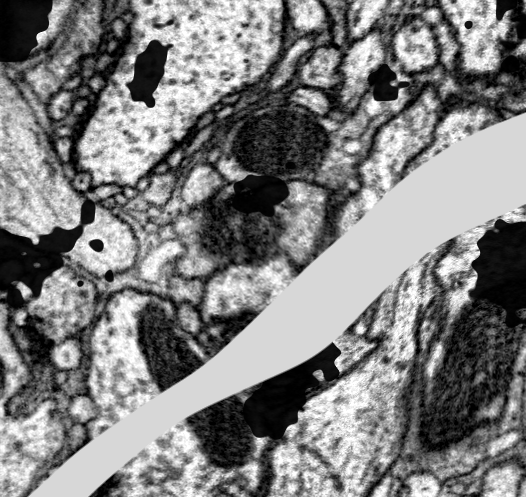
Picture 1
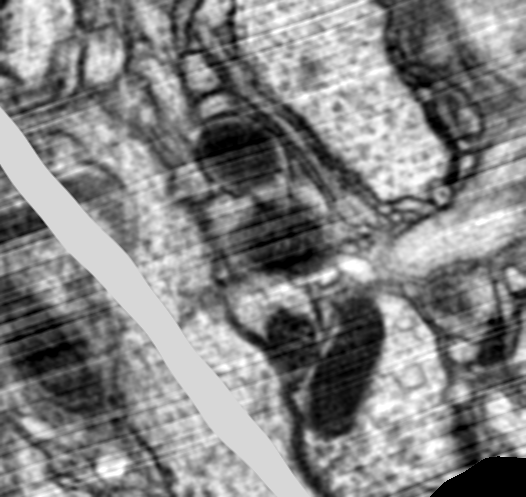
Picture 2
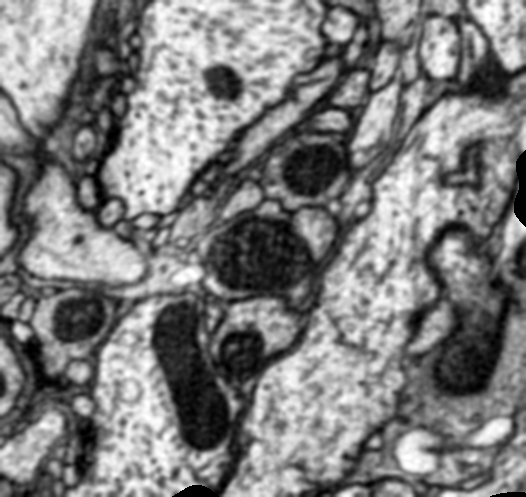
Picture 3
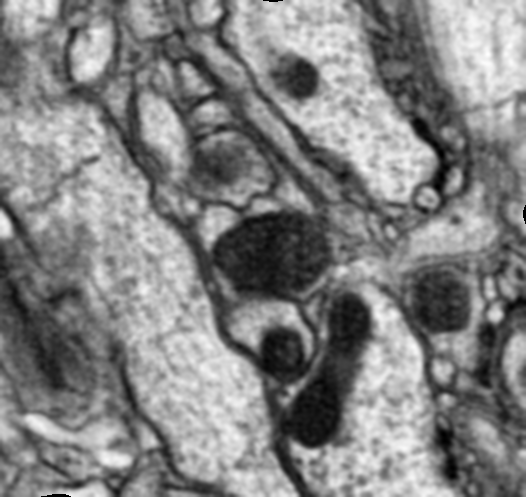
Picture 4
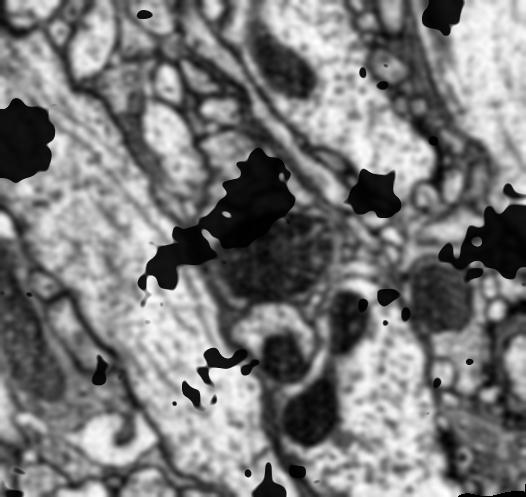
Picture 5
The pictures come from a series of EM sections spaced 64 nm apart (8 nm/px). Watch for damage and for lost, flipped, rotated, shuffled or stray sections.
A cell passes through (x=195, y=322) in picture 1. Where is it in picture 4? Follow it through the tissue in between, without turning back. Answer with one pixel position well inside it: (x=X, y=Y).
(x=310, y=311)

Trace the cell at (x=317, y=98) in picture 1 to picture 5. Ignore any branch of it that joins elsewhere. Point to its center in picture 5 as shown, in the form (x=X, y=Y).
(x=225, y=110)

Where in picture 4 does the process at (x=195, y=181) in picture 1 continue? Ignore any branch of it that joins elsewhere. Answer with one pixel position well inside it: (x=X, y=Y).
(x=289, y=192)

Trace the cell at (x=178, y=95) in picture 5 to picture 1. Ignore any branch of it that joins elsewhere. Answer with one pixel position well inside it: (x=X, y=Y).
(x=364, y=13)

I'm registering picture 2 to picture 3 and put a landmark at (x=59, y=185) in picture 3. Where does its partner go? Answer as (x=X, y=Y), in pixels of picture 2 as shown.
(x=496, y=159)

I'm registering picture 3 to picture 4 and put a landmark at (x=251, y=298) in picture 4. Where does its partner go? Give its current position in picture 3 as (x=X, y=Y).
(x=273, y=306)

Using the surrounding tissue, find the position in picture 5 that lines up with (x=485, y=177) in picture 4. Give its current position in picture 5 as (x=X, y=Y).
(x=485, y=177)

